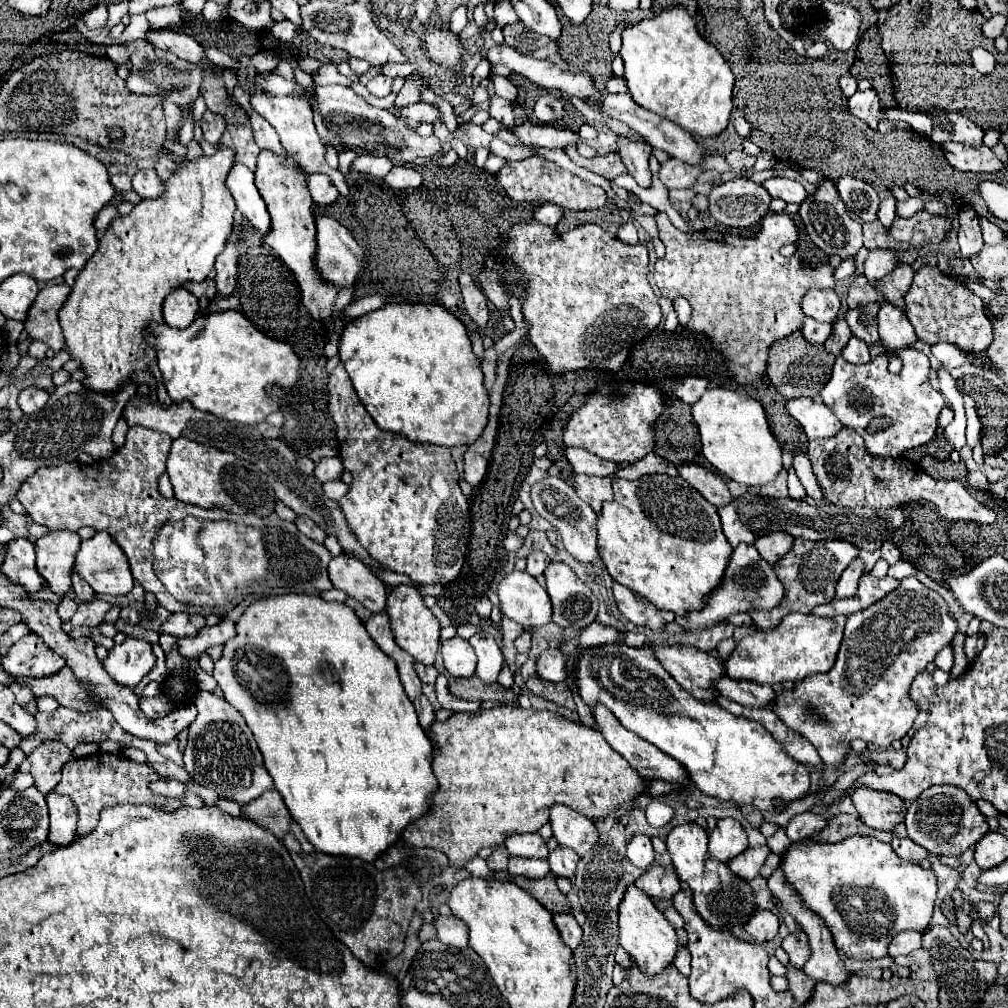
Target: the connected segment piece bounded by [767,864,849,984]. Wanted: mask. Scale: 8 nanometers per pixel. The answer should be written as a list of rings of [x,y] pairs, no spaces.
[[[779,864],[779,868],[775,868],[775,872],[773,872],[771,878],[767,880],[767,884],[769,884],[769,890],[773,892],[773,896],[779,900],[779,906],[795,918],[795,922],[801,926],[801,930],[803,930],[803,932],[807,934],[807,938],[809,938],[811,956],[809,956],[807,964],[803,966],[803,972],[805,972],[809,978],[813,978],[813,980],[825,980],[825,982],[829,982],[829,984],[843,984],[849,974],[847,974],[845,968],[843,968],[843,962],[841,962],[839,952],[837,952],[837,948],[835,948],[835,942],[831,940],[831,932],[827,932],[827,926],[823,924],[823,920],[819,920],[819,916],[815,916],[815,912],[811,912],[811,910],[803,904],[803,900],[799,900],[799,892],[795,892],[795,888],[787,886],[781,864]]]

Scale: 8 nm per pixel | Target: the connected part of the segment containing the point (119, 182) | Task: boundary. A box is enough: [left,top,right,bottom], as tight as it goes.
[111,174,133,192]

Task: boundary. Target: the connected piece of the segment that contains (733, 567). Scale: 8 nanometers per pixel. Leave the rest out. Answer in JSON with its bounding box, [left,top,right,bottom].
[675,544,785,632]

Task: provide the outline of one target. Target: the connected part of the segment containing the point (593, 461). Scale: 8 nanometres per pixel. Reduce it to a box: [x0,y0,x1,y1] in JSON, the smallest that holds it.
[565,448,617,476]

